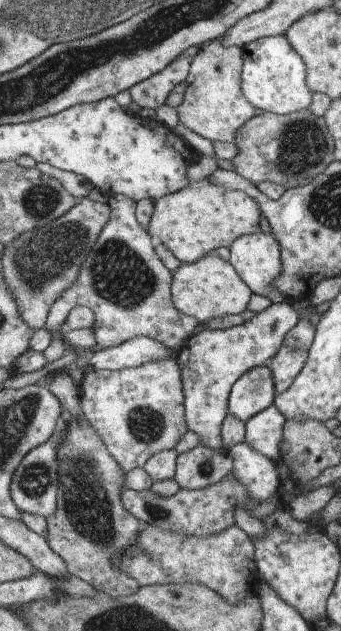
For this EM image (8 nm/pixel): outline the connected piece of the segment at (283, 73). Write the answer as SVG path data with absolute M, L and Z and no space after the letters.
M286 35L263 37L241 47L242 65L240 68L240 91L245 100L256 112L268 112L278 115L299 112L307 109L310 103L310 90L305 84L306 66L302 58L291 48Z

